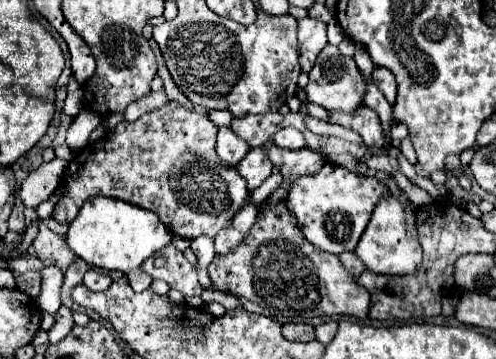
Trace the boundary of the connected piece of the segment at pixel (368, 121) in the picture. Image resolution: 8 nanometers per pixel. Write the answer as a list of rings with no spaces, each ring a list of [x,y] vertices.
[[[361,105],[355,113],[333,111],[329,121],[357,131],[363,137],[367,147],[373,147],[373,149],[383,149],[385,147],[385,137],[383,137],[383,129],[381,129],[379,117],[375,115],[375,111],[371,111],[365,105]]]

